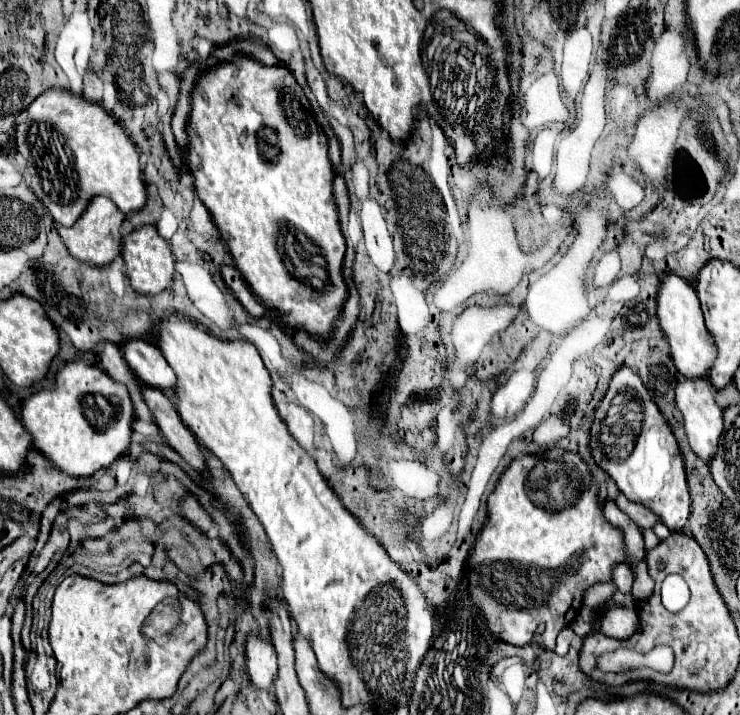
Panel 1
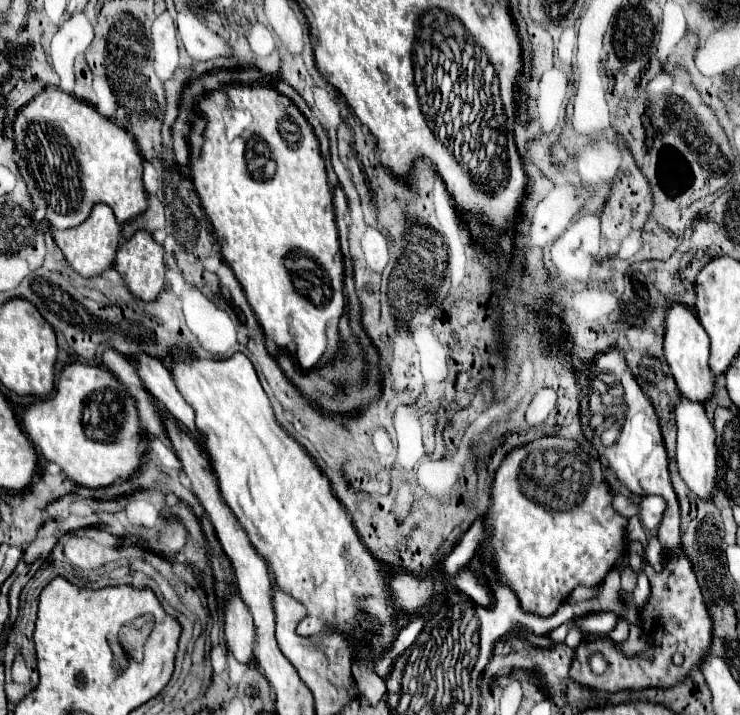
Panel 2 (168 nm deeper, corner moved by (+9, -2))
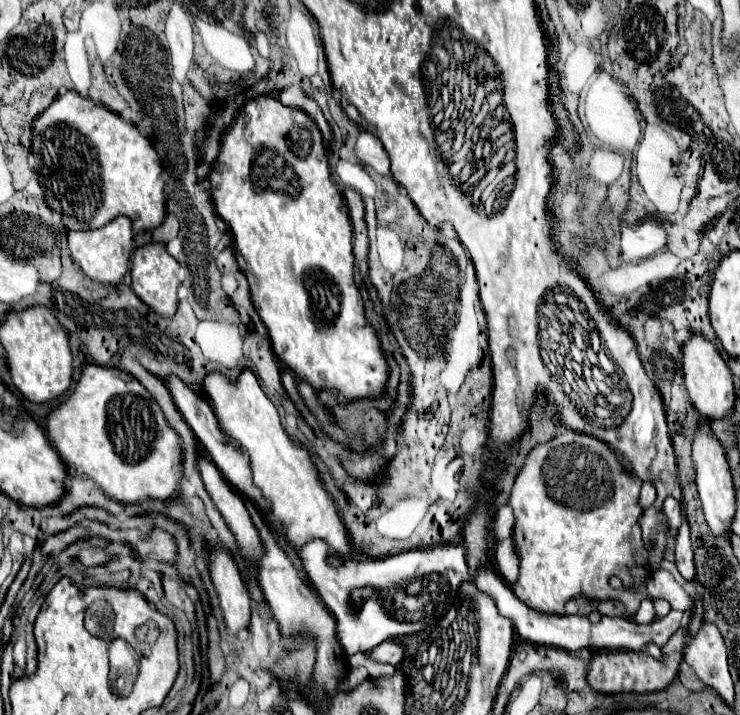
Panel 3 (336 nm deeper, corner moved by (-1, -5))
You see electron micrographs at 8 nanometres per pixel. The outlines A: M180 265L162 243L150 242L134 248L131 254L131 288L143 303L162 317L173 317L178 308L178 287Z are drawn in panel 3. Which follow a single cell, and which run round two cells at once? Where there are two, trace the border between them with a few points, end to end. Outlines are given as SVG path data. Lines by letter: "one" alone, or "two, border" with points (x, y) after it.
A: one

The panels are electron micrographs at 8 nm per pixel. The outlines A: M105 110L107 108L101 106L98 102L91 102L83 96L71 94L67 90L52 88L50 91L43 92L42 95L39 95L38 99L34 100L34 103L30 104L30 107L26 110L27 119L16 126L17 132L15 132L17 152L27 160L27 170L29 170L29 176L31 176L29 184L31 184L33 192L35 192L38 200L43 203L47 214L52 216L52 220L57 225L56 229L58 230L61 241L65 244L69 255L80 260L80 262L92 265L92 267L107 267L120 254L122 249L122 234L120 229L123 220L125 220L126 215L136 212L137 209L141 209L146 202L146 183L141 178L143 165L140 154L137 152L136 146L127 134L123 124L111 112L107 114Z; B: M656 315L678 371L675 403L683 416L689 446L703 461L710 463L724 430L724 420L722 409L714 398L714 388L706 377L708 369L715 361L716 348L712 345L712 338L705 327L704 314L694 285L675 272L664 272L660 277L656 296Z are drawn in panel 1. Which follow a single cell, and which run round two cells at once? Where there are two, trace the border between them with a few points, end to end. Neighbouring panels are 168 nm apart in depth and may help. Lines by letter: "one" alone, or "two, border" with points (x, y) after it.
A: two, border (125, 215), (110, 199), (96, 195), (85, 205), (71, 225), (57, 226)
B: two, border (678, 373), (685, 376), (705, 377)

